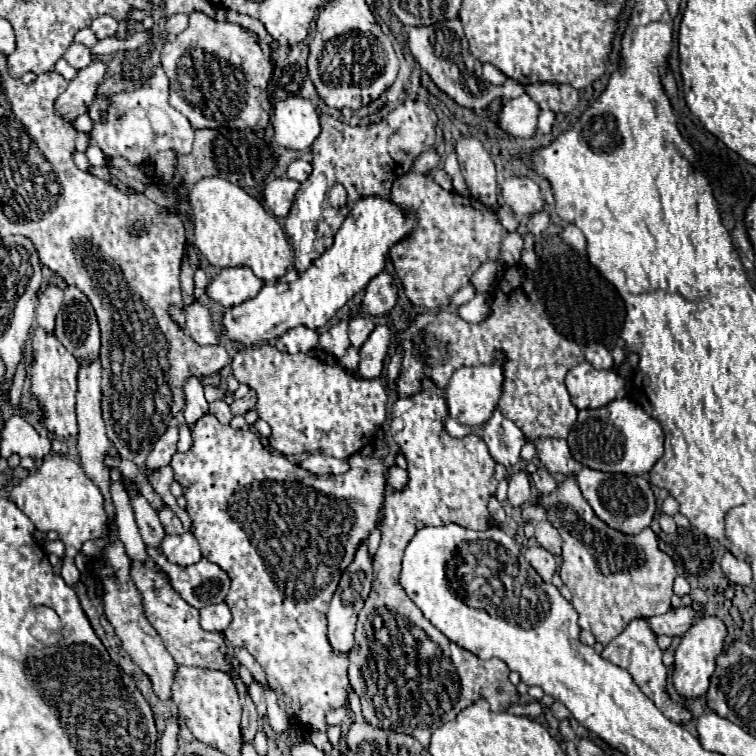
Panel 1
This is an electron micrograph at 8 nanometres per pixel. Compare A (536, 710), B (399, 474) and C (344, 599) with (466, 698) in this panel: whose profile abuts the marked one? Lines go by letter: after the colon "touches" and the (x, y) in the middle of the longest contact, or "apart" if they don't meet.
A: touches (511, 705)
B: touches (404, 485)
C: touches (364, 603)

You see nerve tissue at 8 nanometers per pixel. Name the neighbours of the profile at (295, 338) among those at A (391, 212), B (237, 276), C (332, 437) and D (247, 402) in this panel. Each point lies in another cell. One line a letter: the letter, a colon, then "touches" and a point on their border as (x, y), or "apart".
A: touches (294, 327)
B: apart
C: touches (293, 353)
D: apart

